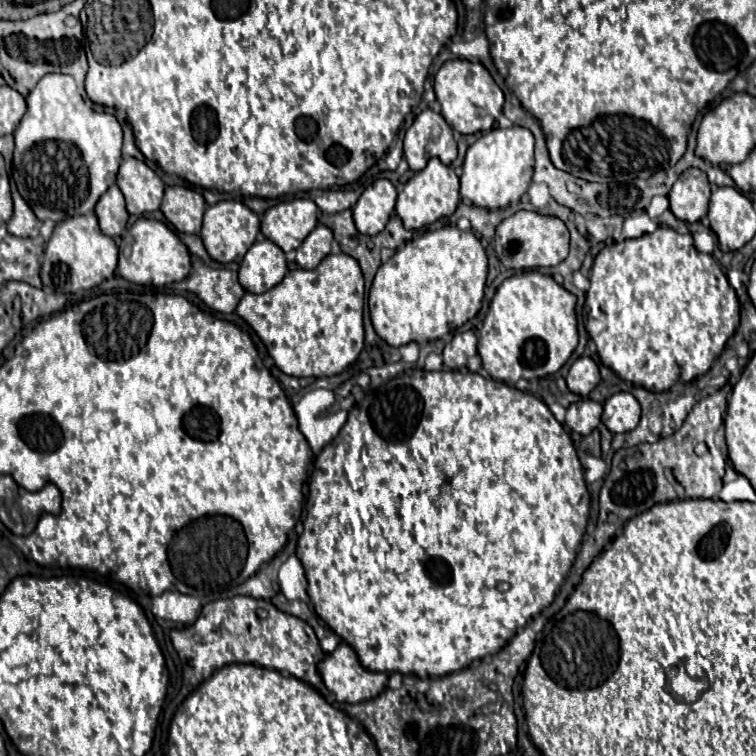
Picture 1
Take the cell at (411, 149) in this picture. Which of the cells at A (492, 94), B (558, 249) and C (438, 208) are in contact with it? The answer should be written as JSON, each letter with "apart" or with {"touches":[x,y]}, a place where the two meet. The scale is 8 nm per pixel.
{"A":{"touches":[445,120]},"B":"apart","C":{"touches":[429,161]}}

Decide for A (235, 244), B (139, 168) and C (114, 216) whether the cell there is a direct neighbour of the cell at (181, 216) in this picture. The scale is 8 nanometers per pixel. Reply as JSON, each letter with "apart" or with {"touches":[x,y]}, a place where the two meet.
{"A":{"touches":[202,220]},"B":{"touches":[162,198]},"C":"apart"}

